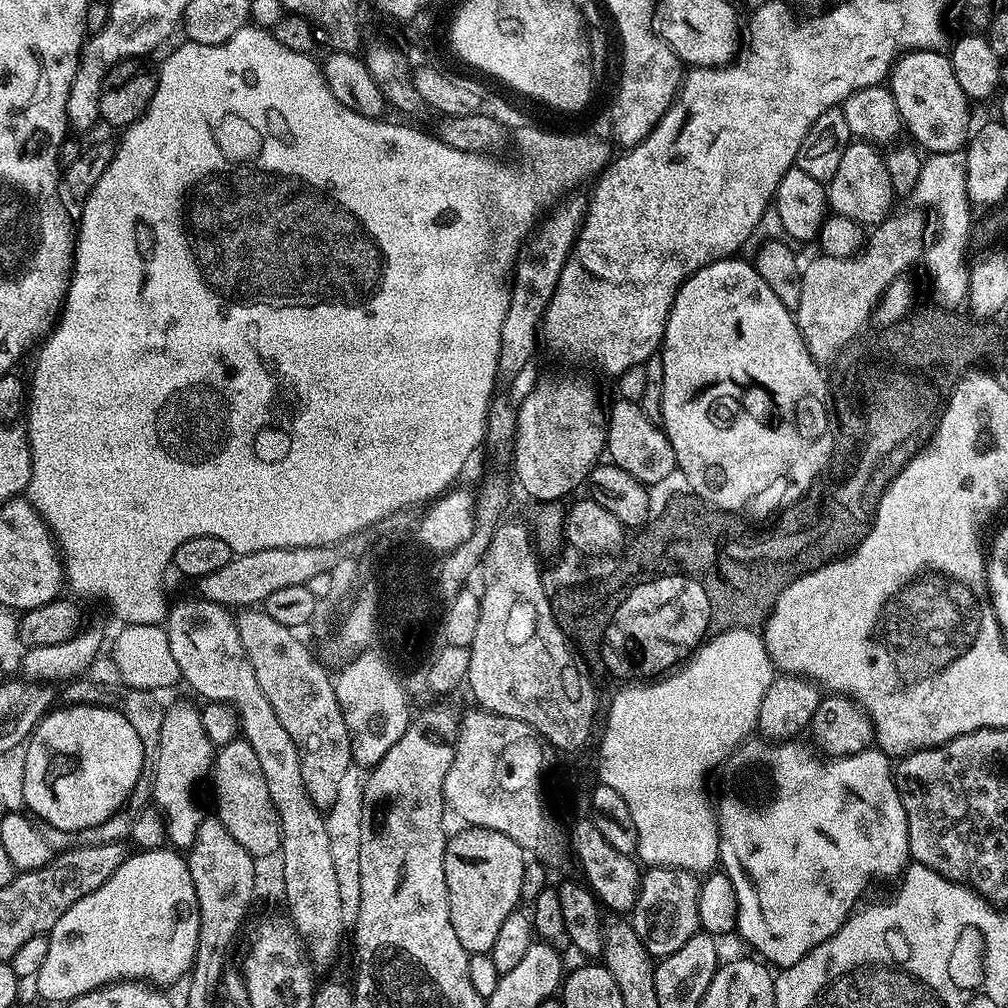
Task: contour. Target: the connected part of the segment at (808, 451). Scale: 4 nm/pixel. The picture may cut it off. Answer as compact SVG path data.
M741 258L719 260L698 269L689 276L676 292L672 309L666 322L666 330L659 353L664 363L664 385L662 386L662 427L668 436L670 446L674 446L676 465L683 465L682 472L689 489L700 487L700 492L708 496L708 500L716 500L716 504L724 504L724 508L748 508L748 512L768 512L768 508L776 508L784 504L784 500L793 500L796 492L801 492L804 484L812 480L812 472L824 464L824 452L828 452L828 436L824 408L820 408L820 400L824 400L824 392L830 386L822 373L821 365L816 363L796 325L794 312L778 300L773 290L758 274L755 263L748 264Z

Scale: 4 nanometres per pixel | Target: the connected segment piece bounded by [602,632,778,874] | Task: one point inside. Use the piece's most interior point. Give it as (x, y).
(662, 742)

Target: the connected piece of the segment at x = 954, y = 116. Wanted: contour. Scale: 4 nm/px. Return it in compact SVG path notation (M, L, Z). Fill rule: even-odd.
M913 50L903 53L892 65L890 87L903 127L921 149L929 153L959 152L967 145L970 139L970 101L962 86L958 86L954 66L943 51Z

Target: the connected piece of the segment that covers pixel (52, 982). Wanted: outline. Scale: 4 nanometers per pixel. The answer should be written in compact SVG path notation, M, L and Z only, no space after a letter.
M164 846L133 853L133 856L132 853L125 855L122 866L118 866L118 870L114 870L98 890L74 902L74 906L70 906L70 910L66 910L52 931L47 933L46 962L42 962L34 978L36 992L42 999L67 1002L117 982L151 982L156 986L168 986L164 984L189 975L196 961L200 911L188 861L179 851Z

